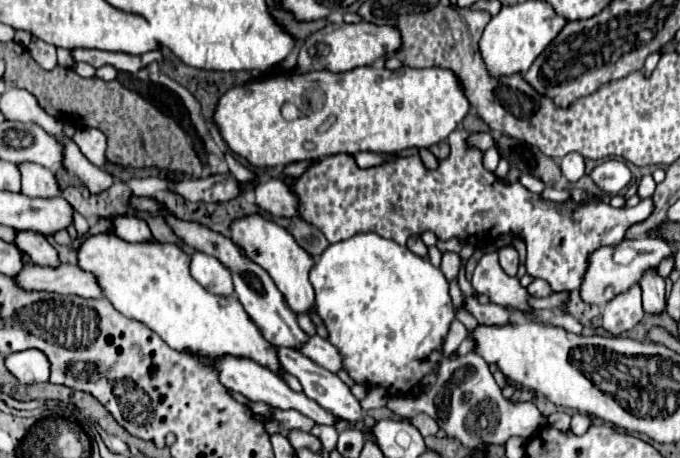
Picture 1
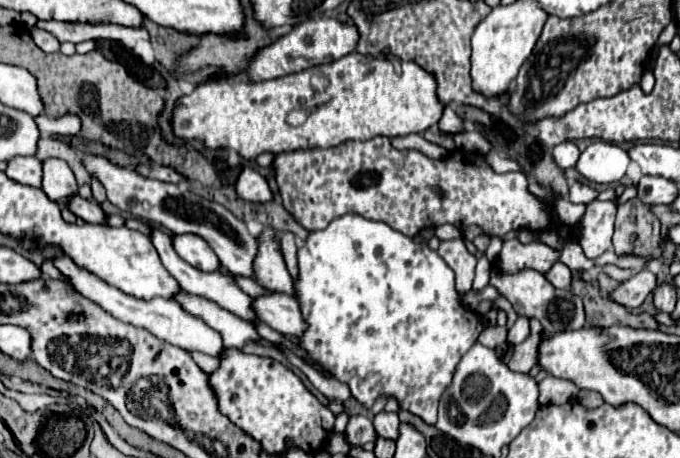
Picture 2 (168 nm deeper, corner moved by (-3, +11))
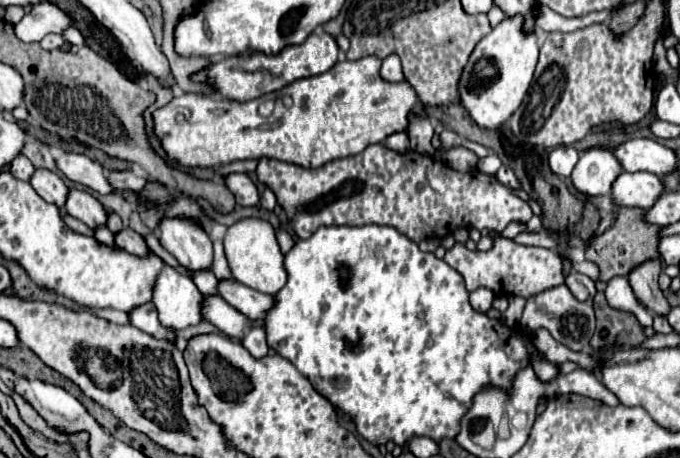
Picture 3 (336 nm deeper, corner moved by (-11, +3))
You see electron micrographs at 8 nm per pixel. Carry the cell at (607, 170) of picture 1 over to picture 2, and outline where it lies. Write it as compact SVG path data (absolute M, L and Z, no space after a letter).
M595 141L581 153L575 169L589 181L609 185L619 181L627 173L629 161L631 159L627 151L619 145Z

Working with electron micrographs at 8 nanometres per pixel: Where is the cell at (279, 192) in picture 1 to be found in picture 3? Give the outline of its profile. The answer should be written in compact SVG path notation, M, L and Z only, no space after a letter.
M229 173L225 177L225 185L235 195L235 199L237 199L239 205L253 207L253 205L259 203L257 187L253 185L253 181L245 173Z

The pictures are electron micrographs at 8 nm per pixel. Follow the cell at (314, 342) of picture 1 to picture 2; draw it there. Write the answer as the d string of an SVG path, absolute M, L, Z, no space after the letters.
M273 293L269 297L255 299L255 309L259 309L259 319L263 323L283 335L303 337L305 329L309 327L301 315L299 303L285 293Z

